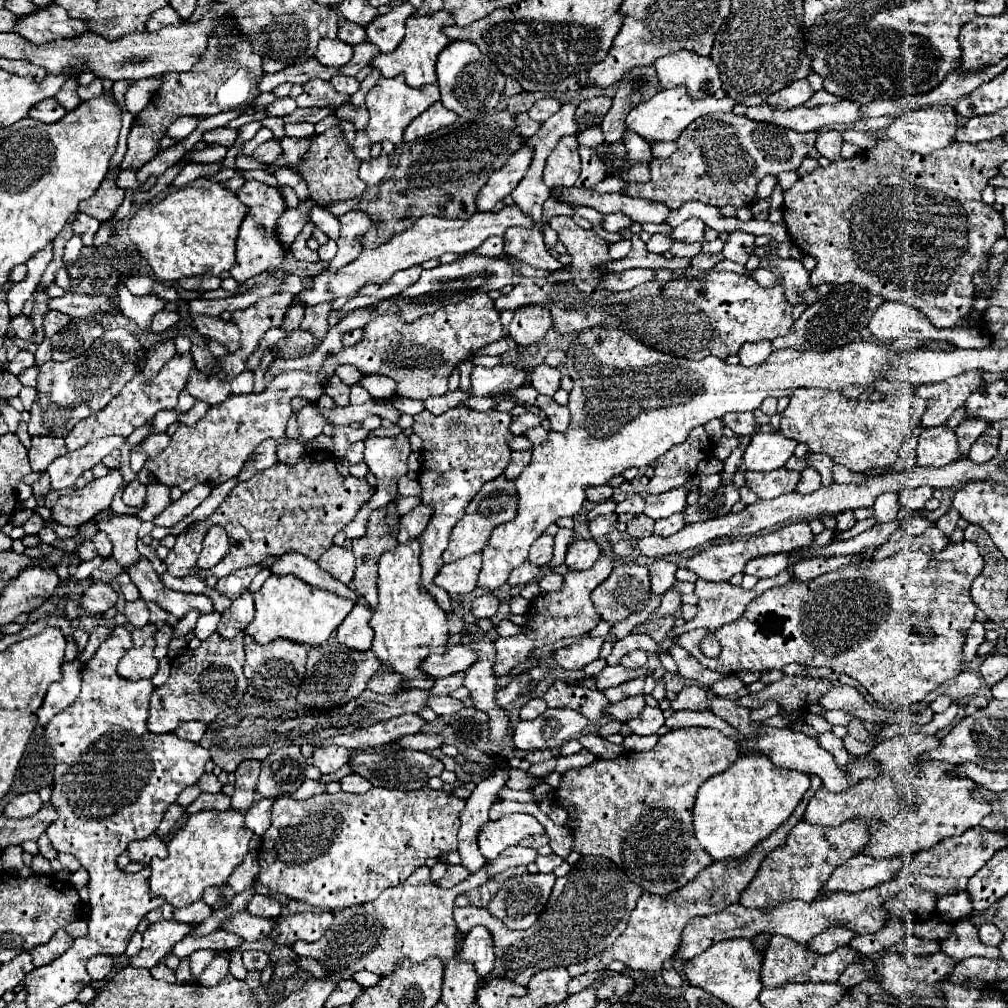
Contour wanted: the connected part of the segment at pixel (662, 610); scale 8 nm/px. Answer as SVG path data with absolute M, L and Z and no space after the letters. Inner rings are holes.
M669 589L669 591L663 595L663 599L661 599L661 607L650 615L648 621L653 617L654 619L659 619L668 615L674 615L674 613L679 610L679 605L681 605L679 593L677 593L675 589Z

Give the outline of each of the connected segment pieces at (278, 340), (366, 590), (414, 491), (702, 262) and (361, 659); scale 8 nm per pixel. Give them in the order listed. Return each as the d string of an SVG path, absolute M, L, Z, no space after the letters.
M271 329L263 337L259 351L247 361L247 369L255 371L259 367L259 359L265 349L273 349L273 355L279 353L281 359L295 359L295 357L305 357L305 355L313 353L315 349L311 343L313 343L313 337L307 331L295 329L291 335L285 335L283 329Z
M395 503L377 509L369 517L367 535L353 539L353 553L357 557L357 569L353 577L353 589L363 597L371 609L377 607L377 561L379 557L397 545L399 513Z
M401 477L397 487L399 487L401 495L419 495L421 493L421 487L419 487L417 479L411 479L411 477Z
M701 253L701 255L697 255L697 257L691 259L691 267L697 269L697 271L707 271L707 269L715 267L717 263L721 263L723 259L725 259L723 253L715 253L715 255L705 255L705 253Z
M331 637L331 641L327 641L325 645L309 649L307 675L303 679L303 685L301 685L301 691L297 695L297 701L307 705L307 707L315 707L315 709L339 707L341 703L359 697L365 691L367 681L379 669L381 669L379 659L375 657L375 653L371 653L371 649L353 651L353 649L347 649L345 645L339 645L335 641L335 637Z

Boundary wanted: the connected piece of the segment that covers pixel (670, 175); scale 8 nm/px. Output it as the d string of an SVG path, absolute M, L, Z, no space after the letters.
M713 113L695 119L677 139L677 151L669 159L653 159L651 179L645 185L627 185L623 195L643 197L677 209L687 201L723 207L751 207L759 201L757 183L765 175L797 171L801 161L815 147L817 133L797 133L771 123L751 121L735 113Z

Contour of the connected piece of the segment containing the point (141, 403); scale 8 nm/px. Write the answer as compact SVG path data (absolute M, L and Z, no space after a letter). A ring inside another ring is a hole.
M183 353L183 355L175 355L171 361L167 361L155 377L143 377L141 371L135 373L135 377L123 387L123 391L115 399L109 401L109 405L105 409L101 409L99 413L93 413L91 417L79 421L79 425L75 425L75 429L71 429L71 433L65 437L67 449L75 451L75 449L87 445L93 439L109 437L109 435L129 437L137 427L151 423L159 411L177 409L177 397L185 389L193 365L195 363L193 363L191 353Z

